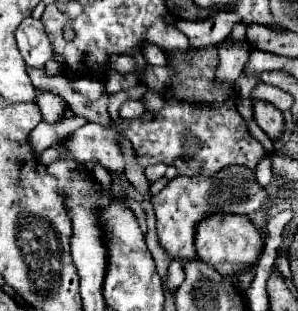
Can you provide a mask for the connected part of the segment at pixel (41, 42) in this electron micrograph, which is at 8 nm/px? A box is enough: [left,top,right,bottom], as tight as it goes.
[16,19,54,67]

